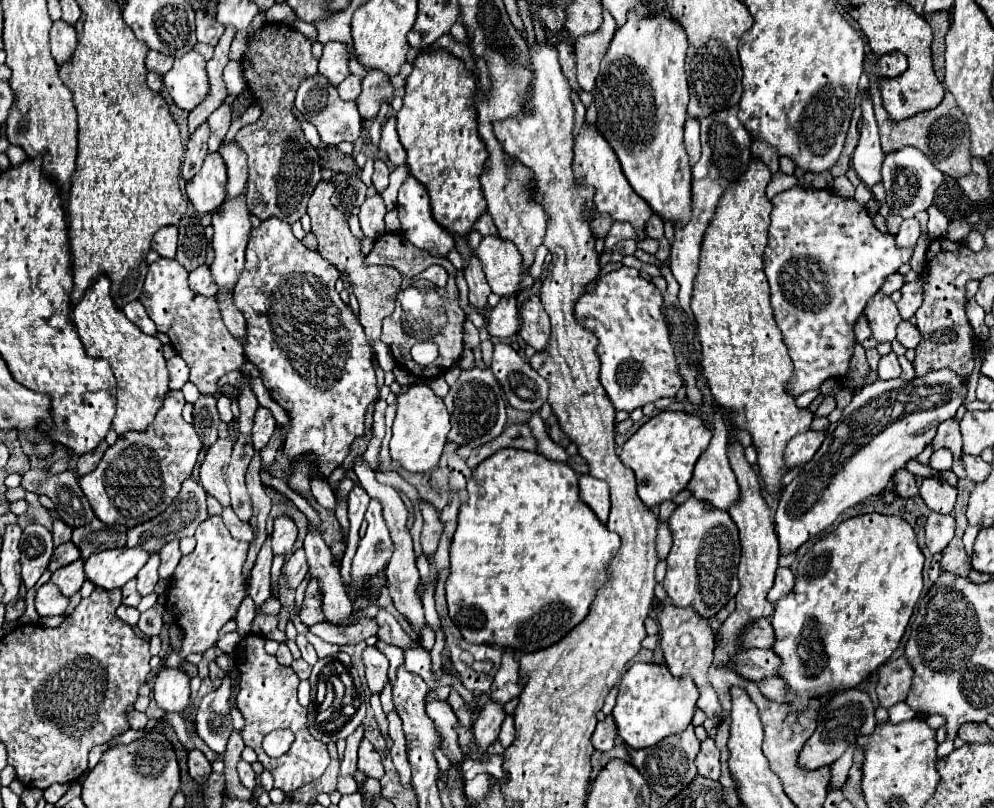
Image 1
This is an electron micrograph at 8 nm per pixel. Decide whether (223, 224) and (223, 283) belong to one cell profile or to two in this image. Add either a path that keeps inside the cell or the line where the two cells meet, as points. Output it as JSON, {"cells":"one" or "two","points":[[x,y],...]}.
{"cells":"one","points":[[221,276]]}

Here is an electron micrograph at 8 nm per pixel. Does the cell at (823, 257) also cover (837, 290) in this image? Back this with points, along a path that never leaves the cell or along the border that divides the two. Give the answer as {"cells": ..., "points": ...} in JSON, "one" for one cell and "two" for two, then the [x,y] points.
{"cells":"one","points":[[830,274]]}

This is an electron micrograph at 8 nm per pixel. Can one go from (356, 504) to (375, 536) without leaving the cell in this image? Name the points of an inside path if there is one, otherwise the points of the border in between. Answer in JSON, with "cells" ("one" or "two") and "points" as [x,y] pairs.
{"cells":"two","points":[[365,520],[364,515],[367,509],[367,504],[370,502],[371,498]]}

